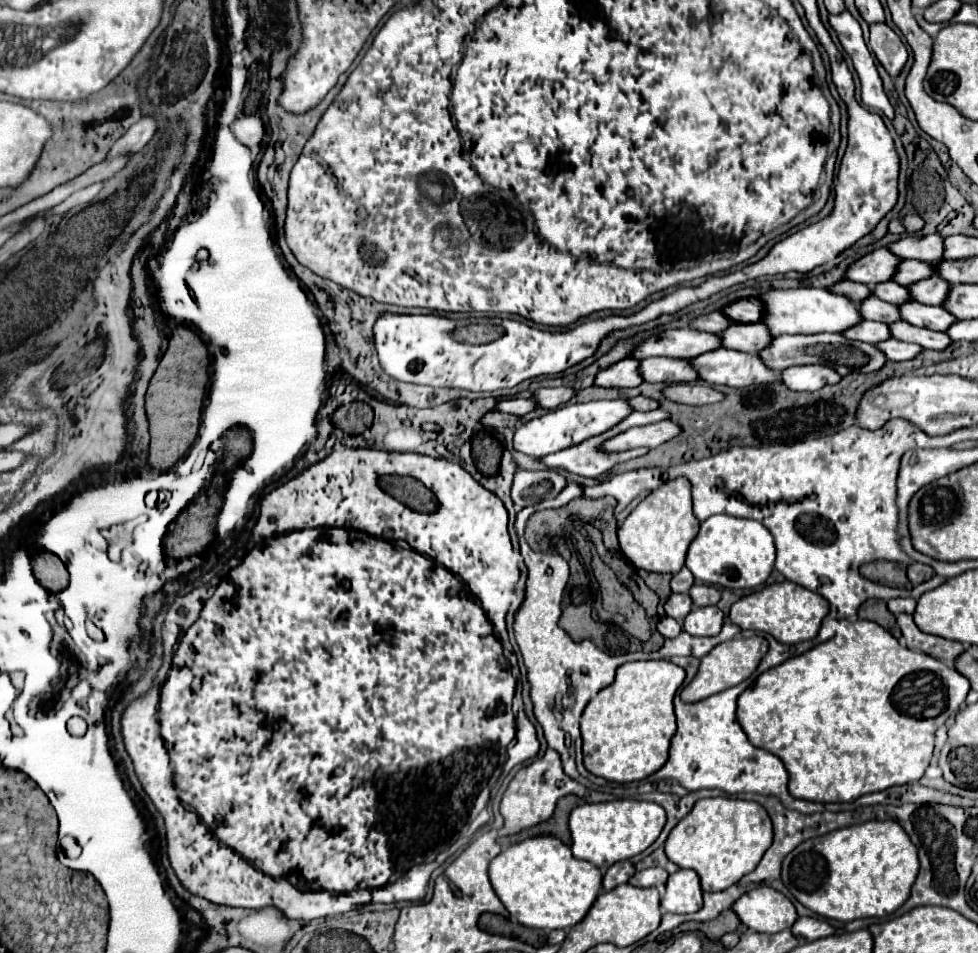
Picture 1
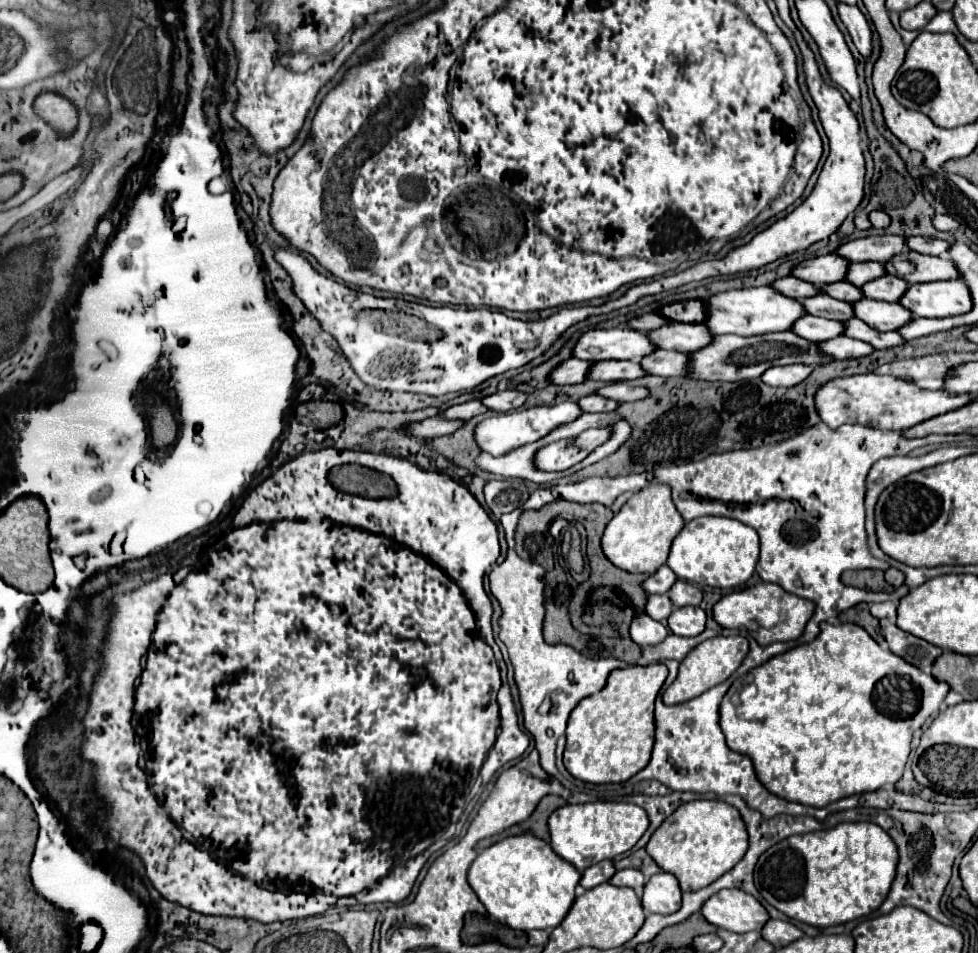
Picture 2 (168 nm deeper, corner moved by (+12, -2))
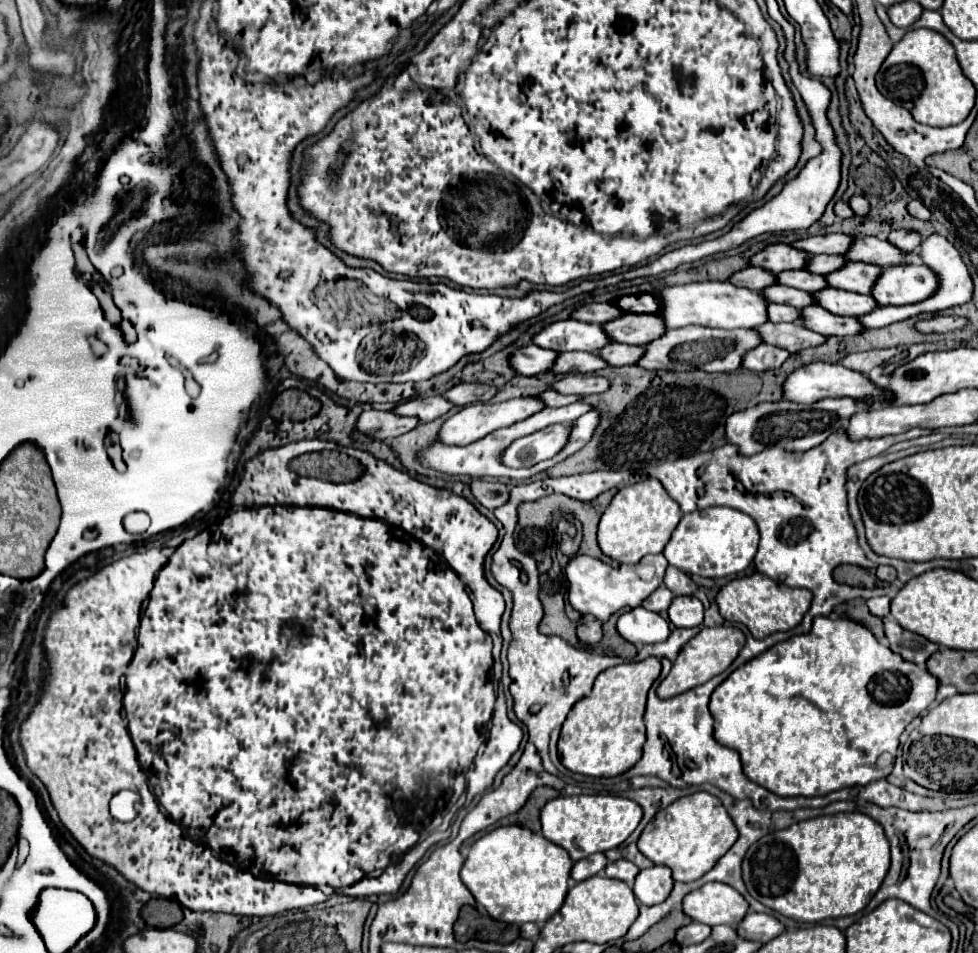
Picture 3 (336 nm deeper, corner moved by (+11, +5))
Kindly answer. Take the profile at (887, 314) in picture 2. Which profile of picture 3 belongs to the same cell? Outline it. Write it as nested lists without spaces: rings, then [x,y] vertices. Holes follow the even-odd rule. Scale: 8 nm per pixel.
[[[824,287],[816,293],[812,293],[816,305],[828,309],[830,313],[836,315],[848,315],[848,317],[858,317],[860,313],[868,313],[868,309],[876,309],[876,301],[868,295],[858,295],[858,293],[848,293],[832,287]]]

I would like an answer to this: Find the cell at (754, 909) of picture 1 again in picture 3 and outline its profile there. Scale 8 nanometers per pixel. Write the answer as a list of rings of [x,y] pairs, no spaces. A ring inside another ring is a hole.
[[[708,883],[682,899],[684,915],[704,925],[736,925],[748,913],[748,903],[724,883]]]

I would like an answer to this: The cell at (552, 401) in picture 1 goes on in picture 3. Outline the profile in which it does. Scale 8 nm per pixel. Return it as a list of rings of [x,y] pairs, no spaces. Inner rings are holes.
[[[458,383],[452,389],[444,391],[442,397],[446,401],[450,401],[452,405],[470,405],[474,401],[488,401],[490,397],[494,397],[496,387],[492,385],[484,385],[484,383]]]

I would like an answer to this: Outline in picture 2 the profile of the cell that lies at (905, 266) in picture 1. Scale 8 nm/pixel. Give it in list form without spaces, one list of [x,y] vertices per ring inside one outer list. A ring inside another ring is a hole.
[[[859,262],[859,264],[851,264],[849,272],[847,272],[847,282],[855,284],[855,286],[863,286],[871,280],[877,280],[881,276],[885,276],[885,264],[875,264],[875,262]]]

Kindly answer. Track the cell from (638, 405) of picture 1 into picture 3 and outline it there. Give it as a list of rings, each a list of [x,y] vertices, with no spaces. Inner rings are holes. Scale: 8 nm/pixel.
[[[548,389],[548,391],[540,393],[540,395],[538,395],[538,399],[540,399],[542,403],[546,403],[548,407],[560,407],[560,405],[574,403],[574,401],[578,401],[580,397],[578,397],[578,395],[560,395],[560,393],[556,393],[556,391]]]

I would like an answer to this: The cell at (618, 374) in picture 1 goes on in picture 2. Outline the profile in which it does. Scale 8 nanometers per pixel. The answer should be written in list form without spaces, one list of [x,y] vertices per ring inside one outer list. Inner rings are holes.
[[[569,358],[567,362],[563,362],[557,370],[553,370],[551,374],[551,382],[553,384],[581,384],[587,380],[589,372],[591,372],[593,362],[587,360],[579,360],[579,358]]]

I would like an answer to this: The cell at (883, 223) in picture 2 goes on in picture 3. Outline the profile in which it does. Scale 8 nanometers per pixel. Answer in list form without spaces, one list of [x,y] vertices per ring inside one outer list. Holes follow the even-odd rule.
[[[854,195],[854,197],[850,197],[848,205],[850,205],[850,209],[854,211],[854,215],[866,215],[868,209],[870,209],[868,201],[866,201],[862,195]]]

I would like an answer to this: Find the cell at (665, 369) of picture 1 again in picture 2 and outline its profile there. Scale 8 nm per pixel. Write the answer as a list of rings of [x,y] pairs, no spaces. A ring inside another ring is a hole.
[[[603,360],[595,362],[589,374],[589,380],[601,380],[601,382],[621,382],[621,380],[637,380],[649,376],[647,370],[639,362],[623,362],[623,360]]]

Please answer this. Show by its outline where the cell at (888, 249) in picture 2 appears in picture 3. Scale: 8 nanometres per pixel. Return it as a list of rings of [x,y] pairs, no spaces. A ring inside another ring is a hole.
[[[834,233],[834,235],[816,235],[808,239],[800,239],[790,243],[794,249],[802,249],[808,255],[818,255],[818,253],[828,253],[828,255],[842,255],[844,249],[852,243],[850,235],[844,233]]]

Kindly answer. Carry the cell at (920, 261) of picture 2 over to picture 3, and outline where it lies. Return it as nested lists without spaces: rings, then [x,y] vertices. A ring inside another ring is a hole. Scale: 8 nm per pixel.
[[[856,237],[842,257],[872,259],[866,263],[882,267],[882,265],[898,265],[900,261],[904,261],[902,259],[904,255],[906,253],[900,253],[900,249],[896,249],[894,245],[888,245],[888,241],[880,241],[878,237]]]

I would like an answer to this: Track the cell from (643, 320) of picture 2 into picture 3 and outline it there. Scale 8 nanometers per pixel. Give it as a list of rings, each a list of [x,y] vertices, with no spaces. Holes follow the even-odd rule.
[[[586,303],[586,305],[580,305],[572,311],[572,319],[578,319],[578,321],[586,321],[586,323],[596,323],[596,325],[602,325],[606,321],[612,321],[616,317],[620,317],[622,311],[612,307],[610,303]]]

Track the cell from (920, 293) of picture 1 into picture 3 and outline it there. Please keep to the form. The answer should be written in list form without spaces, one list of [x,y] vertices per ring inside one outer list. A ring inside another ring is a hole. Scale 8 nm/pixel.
[[[848,261],[844,267],[824,275],[826,283],[836,289],[852,291],[852,293],[868,293],[868,285],[876,279],[876,273],[880,273],[880,267],[868,265],[868,263],[852,263]]]

